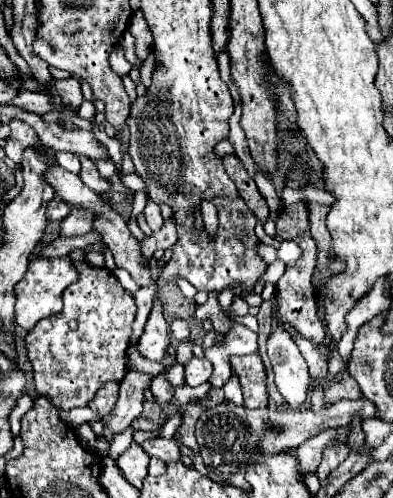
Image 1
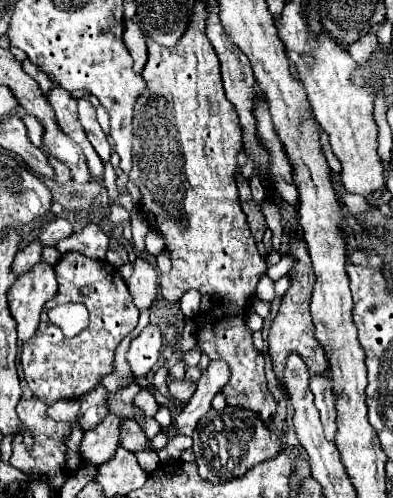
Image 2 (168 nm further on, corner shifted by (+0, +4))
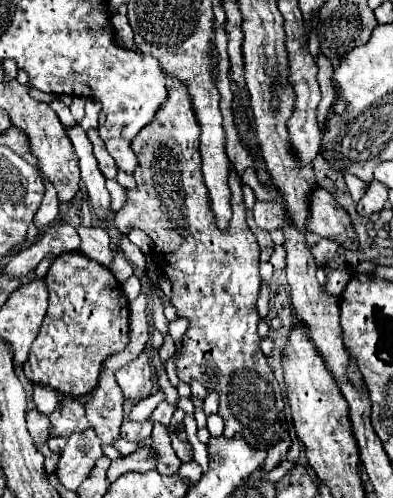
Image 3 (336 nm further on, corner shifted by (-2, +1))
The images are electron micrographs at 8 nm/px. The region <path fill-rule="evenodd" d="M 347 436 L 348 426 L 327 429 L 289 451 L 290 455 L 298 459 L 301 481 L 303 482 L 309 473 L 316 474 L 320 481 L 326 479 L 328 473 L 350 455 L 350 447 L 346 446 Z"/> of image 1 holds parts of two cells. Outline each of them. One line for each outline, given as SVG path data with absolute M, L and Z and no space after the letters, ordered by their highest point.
M348 426L327 429L289 451L290 455L298 459L298 471L301 481L303 482L309 473L317 474L317 468L321 464L323 454L330 442L338 441L342 444L347 444L347 436L349 436Z
M332 441L327 445L326 451L323 454L321 464L317 468L316 476L320 481L327 478L328 473L336 469L337 466L350 455L350 447L338 441Z

